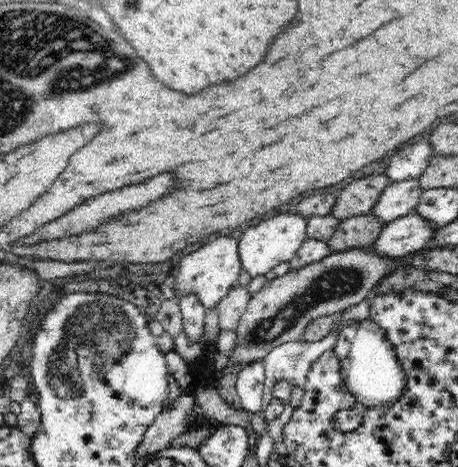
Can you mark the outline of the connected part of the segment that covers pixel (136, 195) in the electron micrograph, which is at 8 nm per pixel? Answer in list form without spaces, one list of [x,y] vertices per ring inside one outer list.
[[[160,175],[160,177],[154,177],[146,183],[140,183],[140,185],[132,185],[132,187],[124,187],[124,189],[118,189],[118,191],[112,191],[112,193],[106,193],[106,195],[100,195],[100,197],[94,197],[94,199],[88,199],[84,205],[80,205],[78,209],[74,209],[72,213],[68,213],[66,217],[60,217],[58,221],[54,223],[48,223],[44,229],[40,229],[38,233],[34,233],[32,237],[28,237],[28,241],[24,241],[26,245],[30,243],[36,243],[36,241],[42,241],[42,239],[54,239],[54,237],[66,237],[70,233],[82,233],[84,229],[92,229],[96,227],[100,221],[106,221],[108,217],[114,217],[116,213],[122,213],[122,211],[128,211],[128,209],[134,209],[134,207],[140,207],[140,205],[146,205],[148,201],[164,195],[168,189],[170,189],[170,177],[168,175]]]

